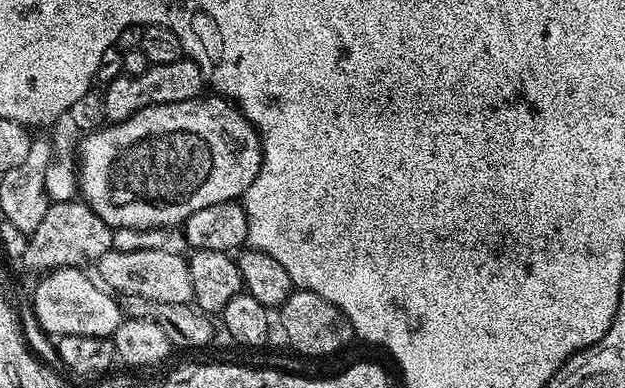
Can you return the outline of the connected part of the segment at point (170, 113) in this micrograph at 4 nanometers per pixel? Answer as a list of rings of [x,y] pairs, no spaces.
[[[211,93],[195,99],[167,103],[166,105],[154,105],[134,113],[126,121],[121,123],[108,123],[99,130],[85,134],[80,143],[80,159],[78,158],[78,195],[89,209],[98,213],[102,221],[110,228],[125,227],[126,229],[150,229],[151,227],[163,227],[172,229],[172,226],[183,224],[190,217],[190,213],[198,213],[198,209],[206,209],[206,205],[218,205],[219,203],[231,203],[243,196],[247,187],[252,184],[254,177],[258,177],[258,169],[262,165],[262,149],[260,148],[260,133],[256,126],[243,115],[236,104],[224,98],[223,94]]]

